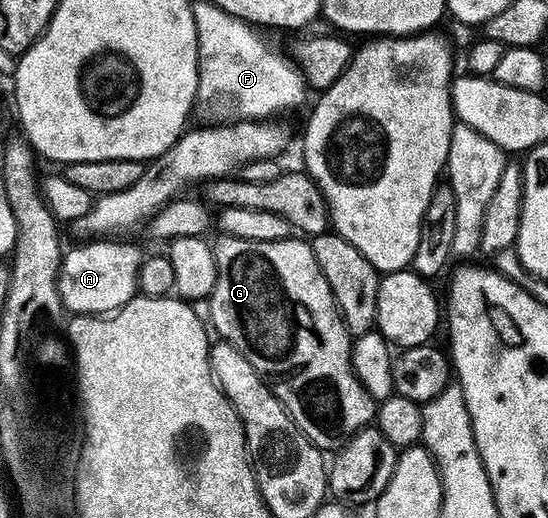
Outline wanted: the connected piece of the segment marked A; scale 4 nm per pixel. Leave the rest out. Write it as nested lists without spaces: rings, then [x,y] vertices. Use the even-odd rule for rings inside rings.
[[[91,240],[88,246],[69,249],[62,255],[58,288],[62,309],[75,316],[110,316],[137,297],[139,269],[145,254],[127,240]]]

